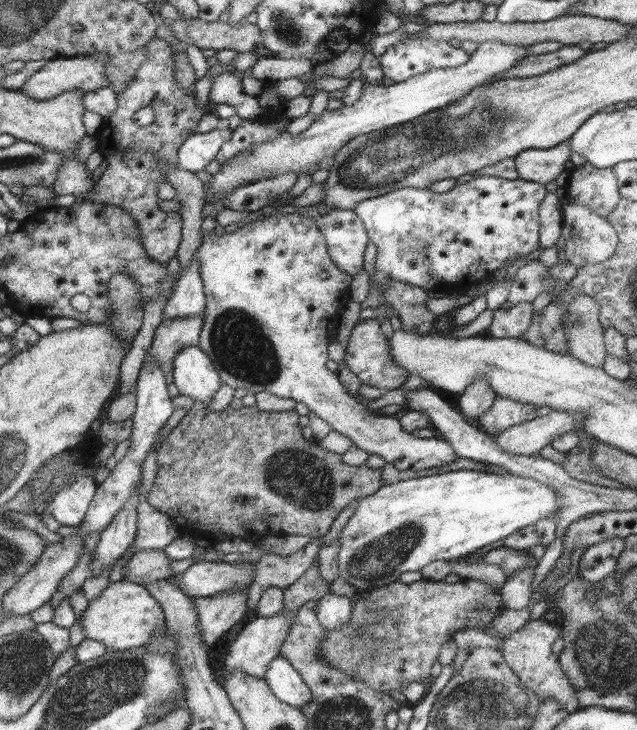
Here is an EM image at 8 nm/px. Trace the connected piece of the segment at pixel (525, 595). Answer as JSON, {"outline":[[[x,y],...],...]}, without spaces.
{"outline":[[[531,566],[516,570],[512,576],[503,582],[500,596],[504,606],[513,610],[522,610],[530,605],[530,592],[532,580],[534,579],[534,569]]]}

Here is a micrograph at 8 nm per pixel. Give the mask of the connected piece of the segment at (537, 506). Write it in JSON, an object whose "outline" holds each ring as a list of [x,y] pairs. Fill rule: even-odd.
{"outline":[[[465,469],[426,477],[410,478],[389,484],[388,486],[382,486],[380,490],[376,491],[374,494],[358,500],[356,512],[352,514],[352,518],[348,520],[348,524],[344,526],[344,529],[338,536],[339,549],[336,562],[338,563],[339,577],[344,579],[346,584],[353,586],[358,593],[370,591],[375,587],[388,586],[398,581],[400,574],[404,574],[404,572],[418,572],[423,570],[424,567],[427,567],[428,564],[435,562],[435,560],[450,561],[467,557],[468,554],[472,554],[474,551],[478,550],[478,548],[482,548],[491,542],[496,542],[496,540],[504,540],[504,538],[510,536],[514,532],[518,532],[520,528],[524,528],[524,526],[528,526],[528,524],[536,524],[538,520],[544,520],[546,516],[556,517],[556,510],[558,510],[558,508],[560,508],[559,500],[557,500],[556,491],[551,486],[543,484],[543,482],[540,483],[533,478],[524,478],[517,474],[511,475],[511,473],[509,473],[509,475],[498,475],[486,471]]]}

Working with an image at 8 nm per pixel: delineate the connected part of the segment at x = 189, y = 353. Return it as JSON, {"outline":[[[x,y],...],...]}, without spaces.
{"outline":[[[198,345],[178,350],[172,369],[173,383],[180,395],[192,398],[195,404],[200,404],[202,410],[208,408],[210,400],[223,385],[211,357]]]}

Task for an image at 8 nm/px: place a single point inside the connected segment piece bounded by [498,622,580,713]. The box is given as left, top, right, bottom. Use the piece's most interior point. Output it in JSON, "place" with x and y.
{"place":[530,656]}

